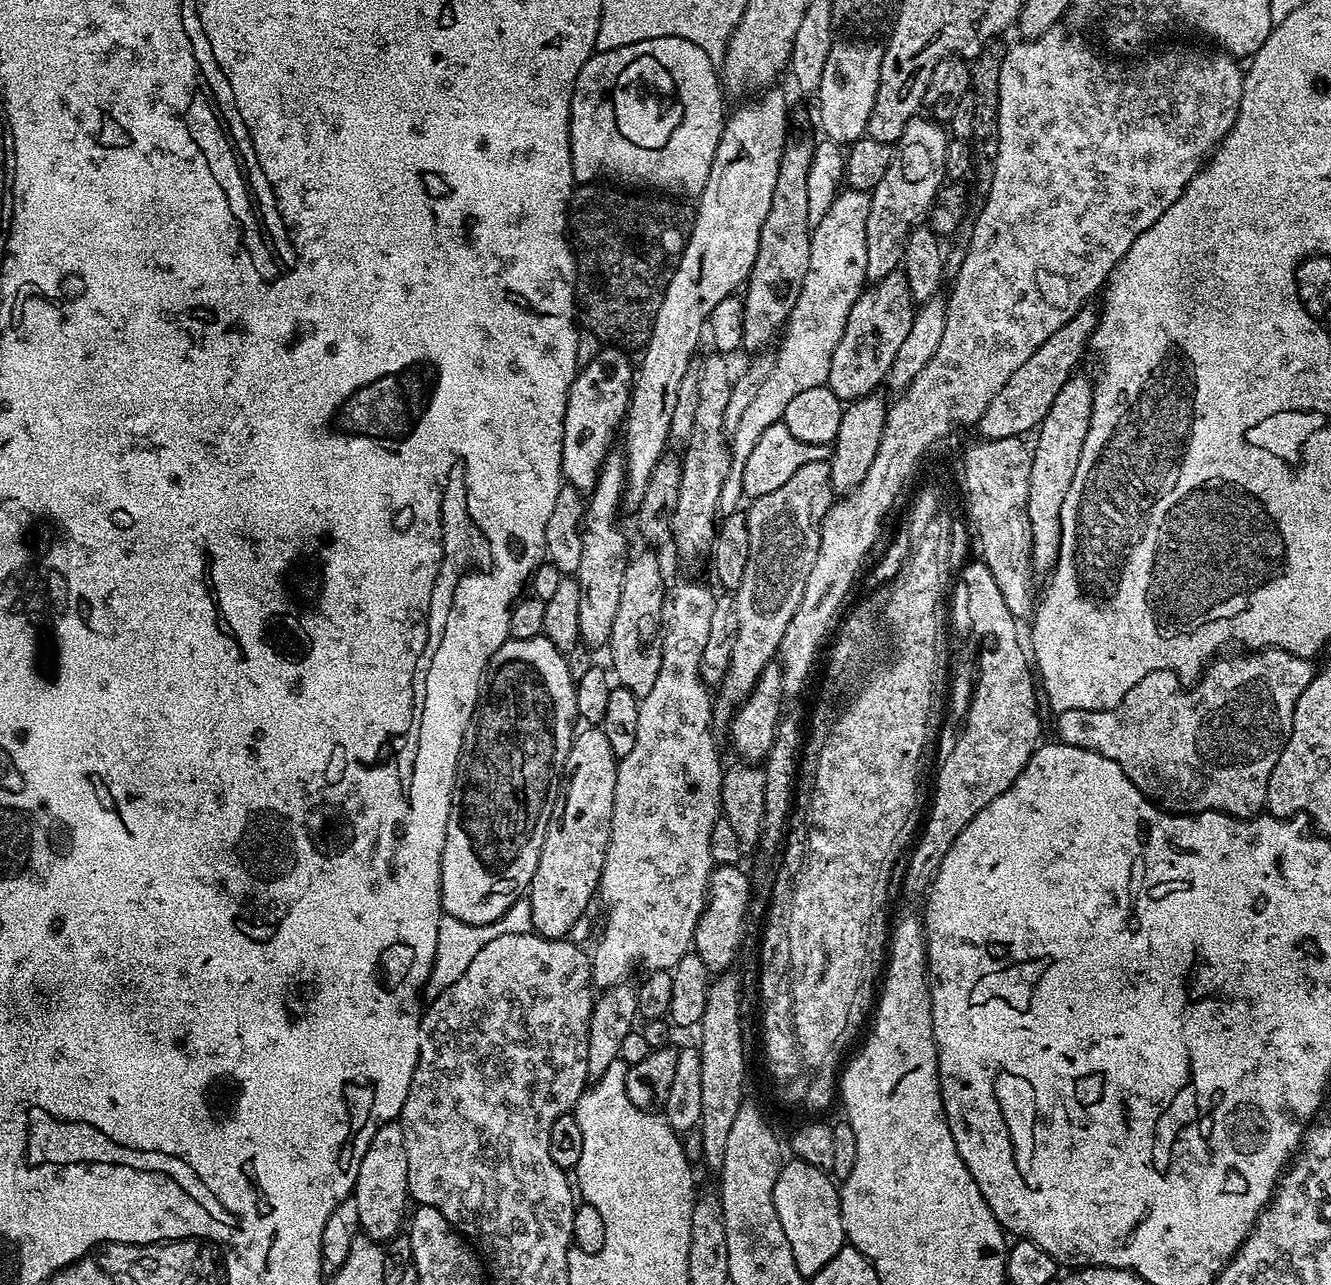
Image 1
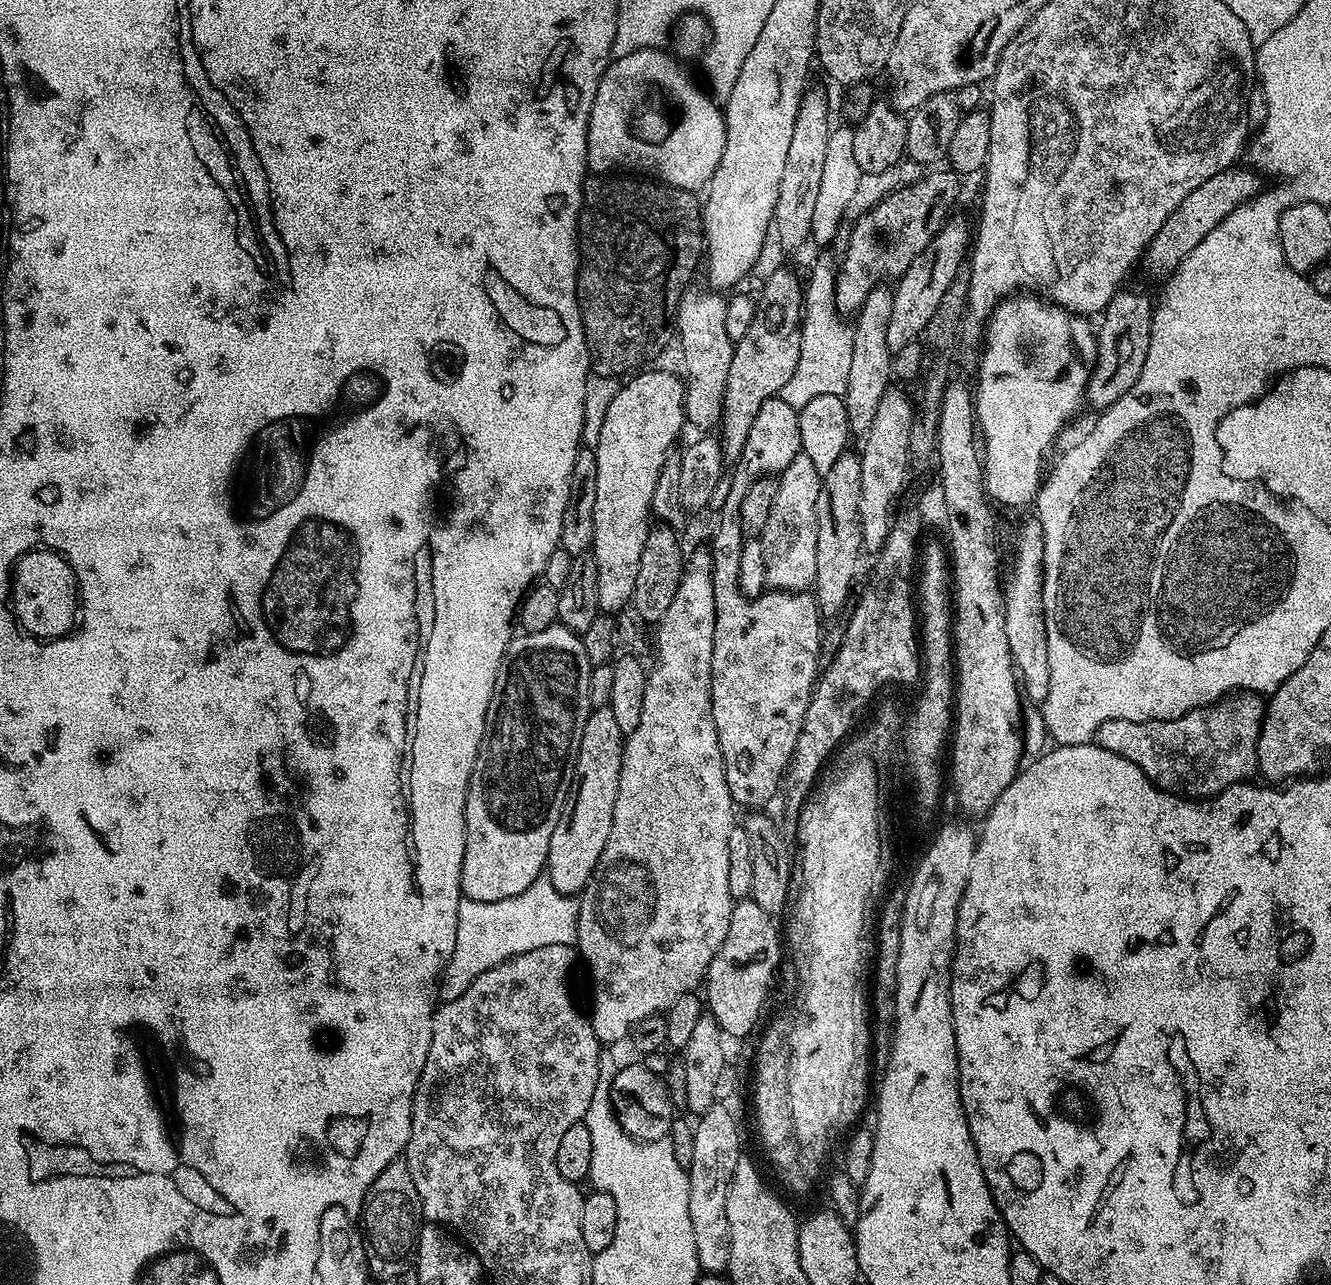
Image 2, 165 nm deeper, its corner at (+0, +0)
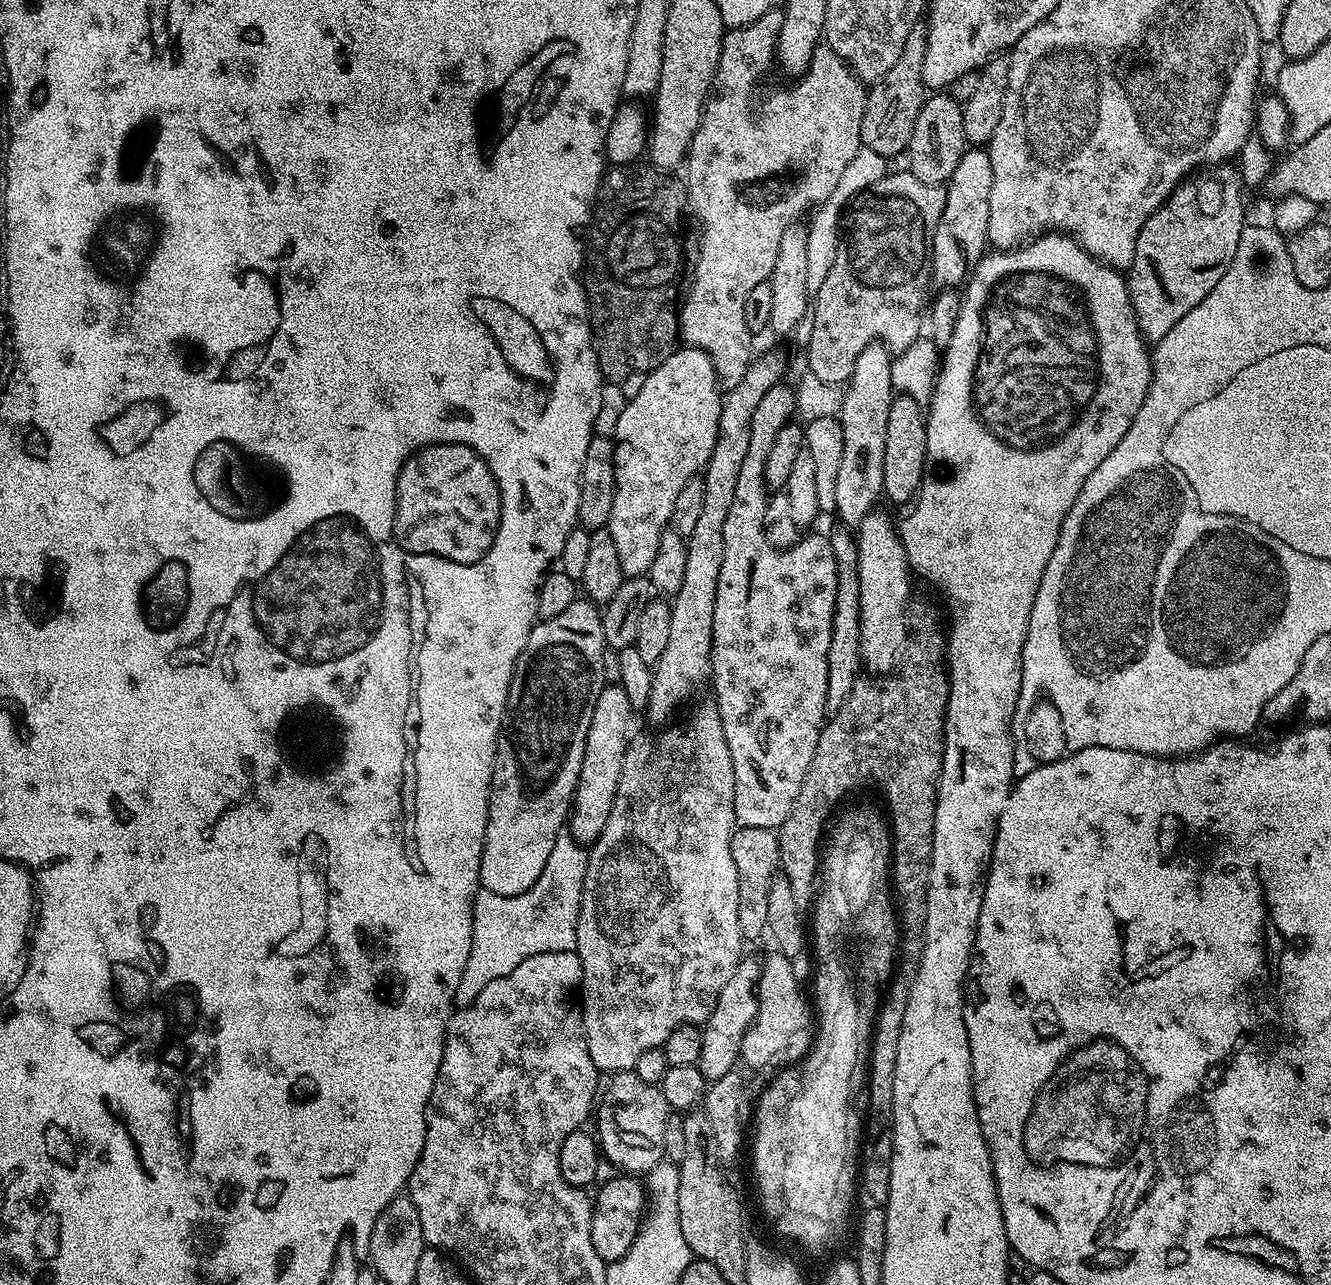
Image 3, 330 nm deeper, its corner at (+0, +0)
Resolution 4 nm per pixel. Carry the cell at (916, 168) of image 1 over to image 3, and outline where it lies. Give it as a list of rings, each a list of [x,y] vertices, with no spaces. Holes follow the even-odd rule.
[[[879,342],[866,346],[866,350],[862,350],[862,354],[858,354],[858,358],[854,362],[854,370],[846,381],[844,401],[838,417],[842,426],[842,463],[838,466],[838,478],[834,489],[835,515],[840,516],[841,522],[844,523],[841,525],[844,526],[859,526],[862,518],[866,518],[866,514],[870,514],[874,510],[877,505],[875,504],[876,499],[881,499],[884,490],[883,462],[886,449],[886,422],[889,421],[894,397],[892,379],[890,378],[893,359],[893,353]]]

